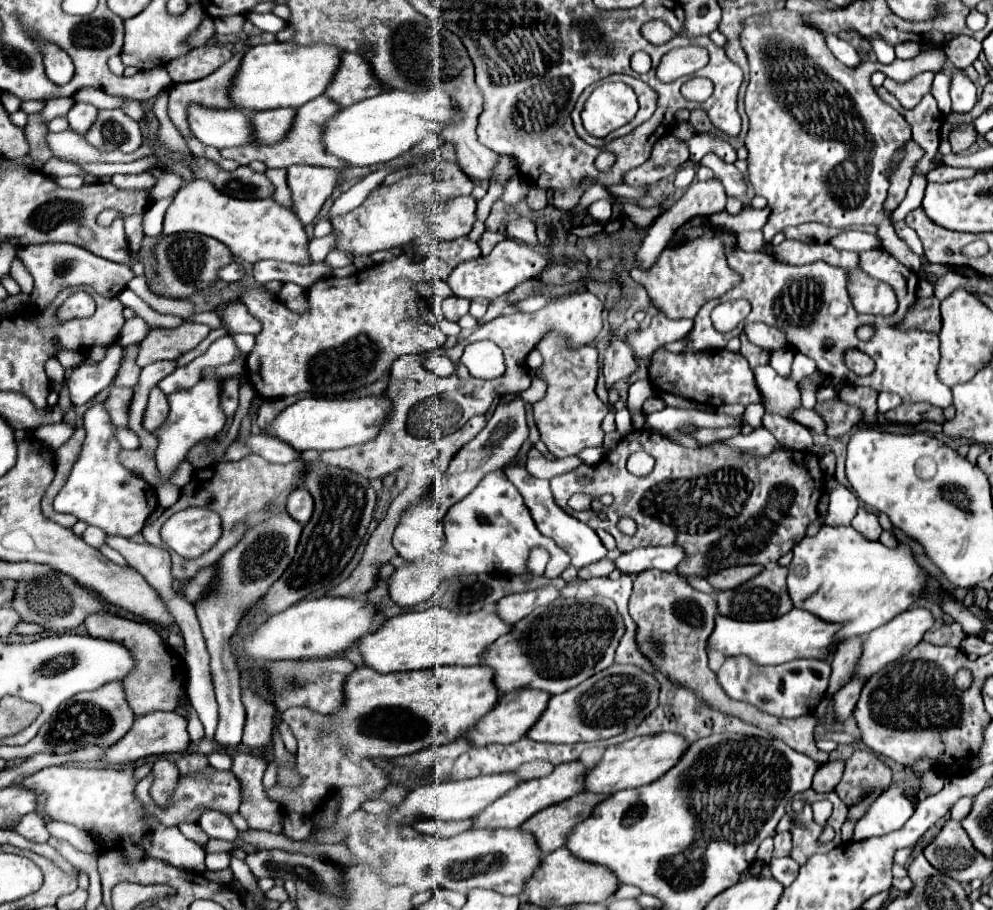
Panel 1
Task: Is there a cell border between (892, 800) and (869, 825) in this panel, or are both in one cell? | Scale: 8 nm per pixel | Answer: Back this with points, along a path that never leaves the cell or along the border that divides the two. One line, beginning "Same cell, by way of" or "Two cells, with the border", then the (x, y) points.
Same cell, by way of (878, 812)

